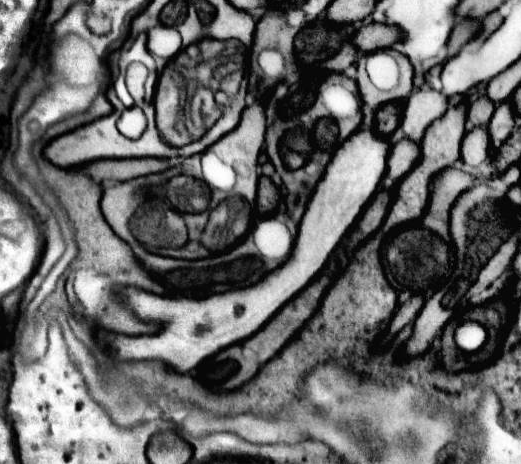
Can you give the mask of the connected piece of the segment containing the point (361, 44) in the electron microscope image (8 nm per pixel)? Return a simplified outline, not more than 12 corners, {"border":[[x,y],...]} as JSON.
{"border":[[388,24],[362,26],[352,44],[360,52],[394,46],[400,32]]}

